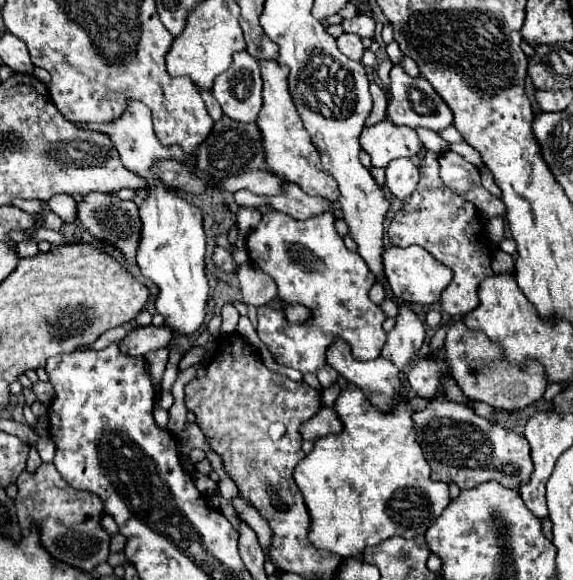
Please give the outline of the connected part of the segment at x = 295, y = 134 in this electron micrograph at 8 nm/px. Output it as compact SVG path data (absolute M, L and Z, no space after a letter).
M260 61L262 67L262 81L264 81L264 105L262 113L258 115L258 129L262 133L262 147L266 149L266 165L280 175L282 179L300 185L310 195L328 197L332 203L338 197L338 187L334 185L334 177L322 169L320 157L310 141L310 133L302 125L302 117L294 109L294 101L288 93L288 69L280 67L276 61Z

